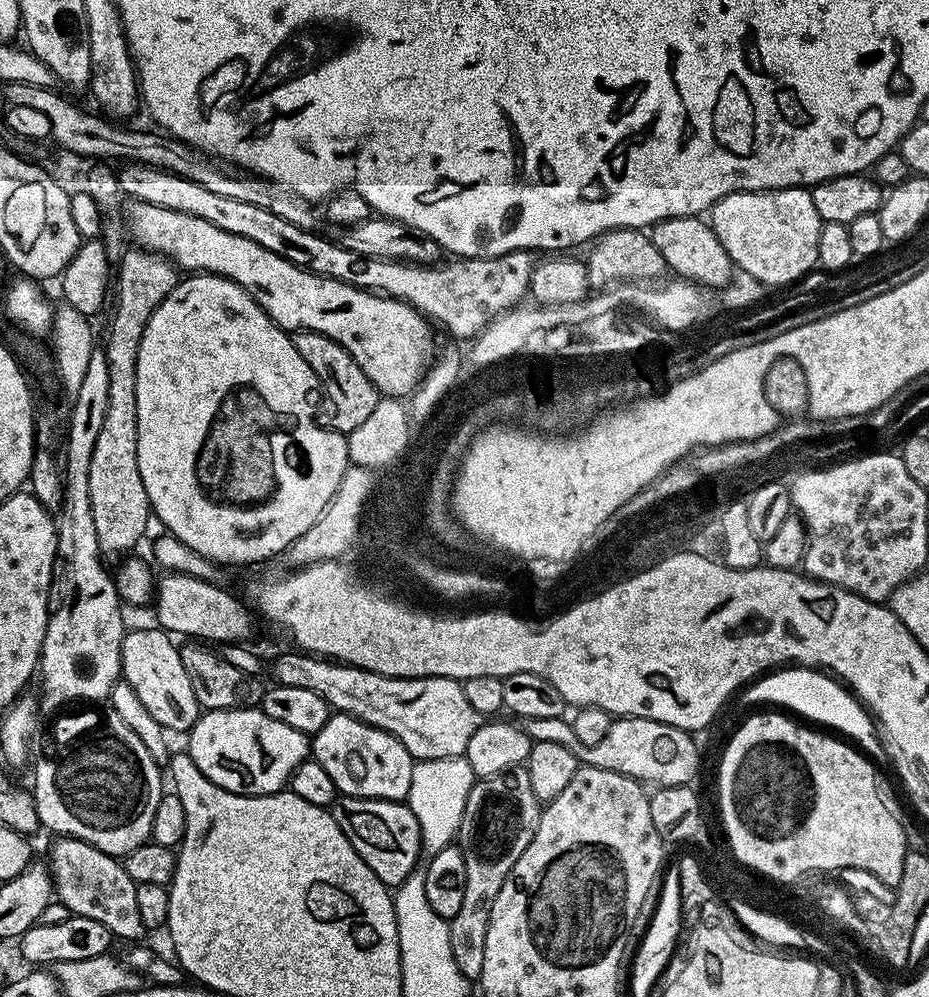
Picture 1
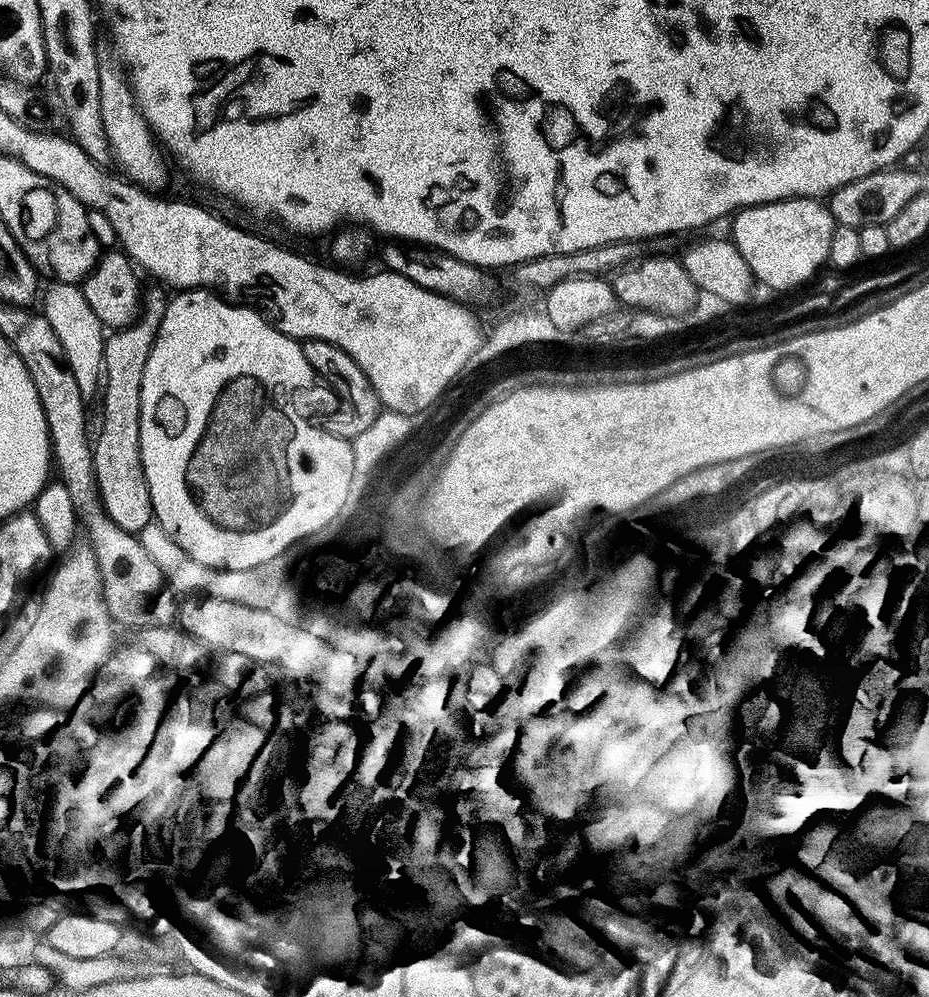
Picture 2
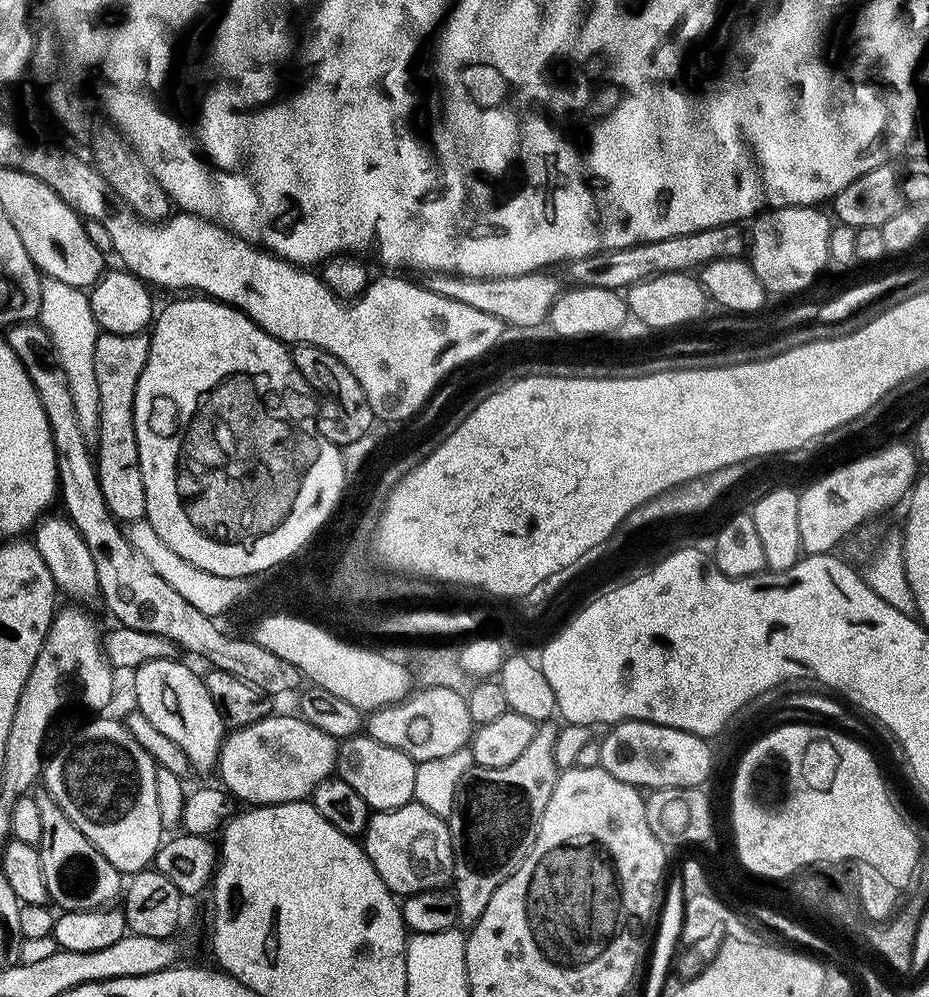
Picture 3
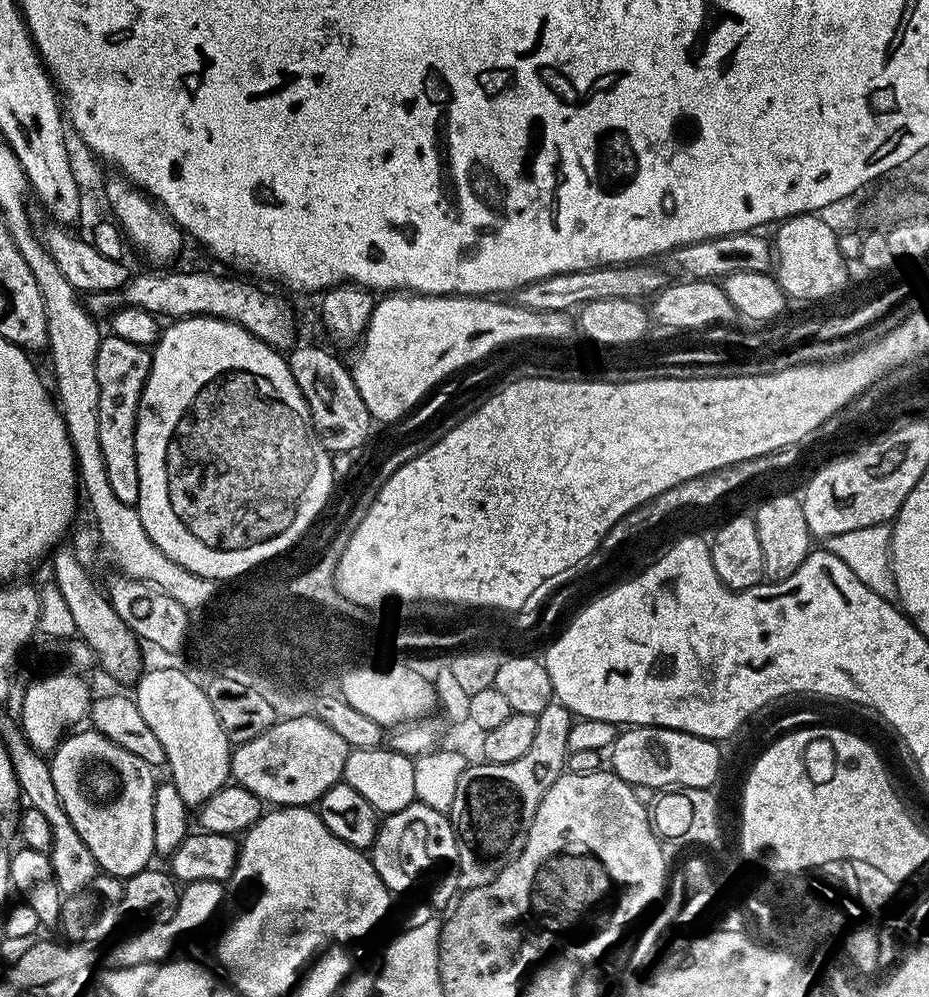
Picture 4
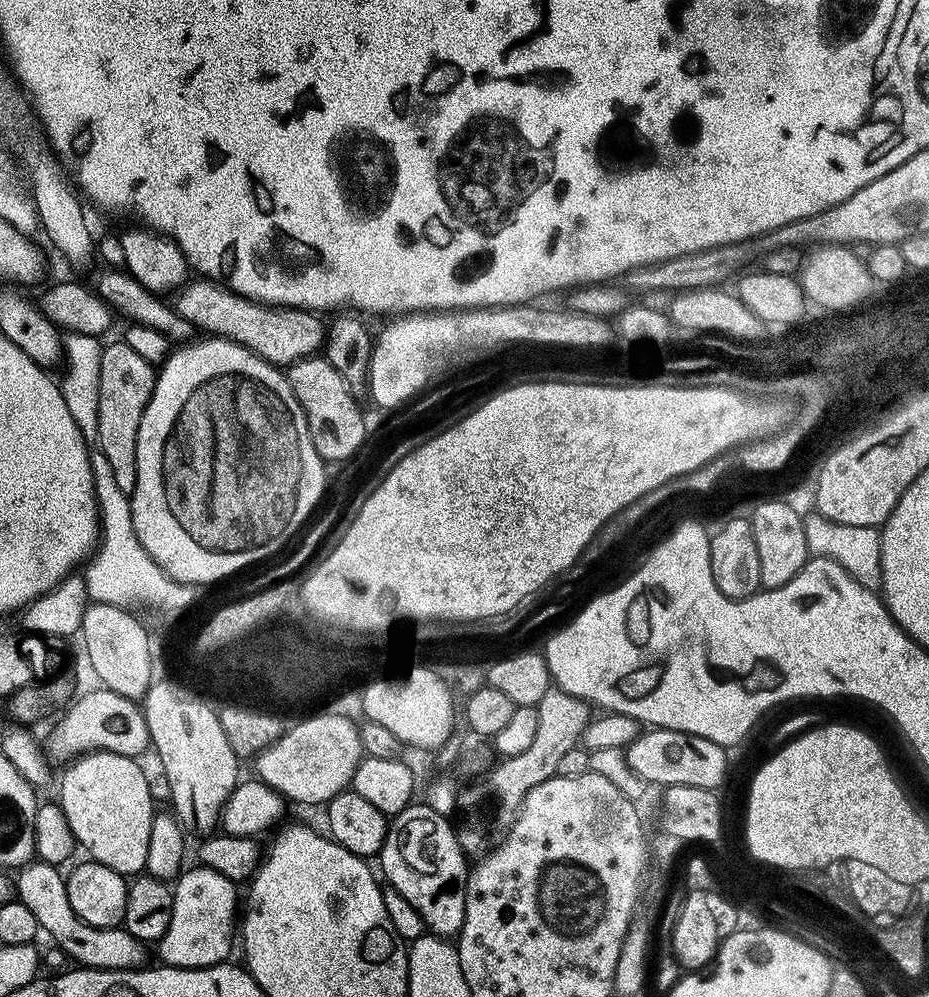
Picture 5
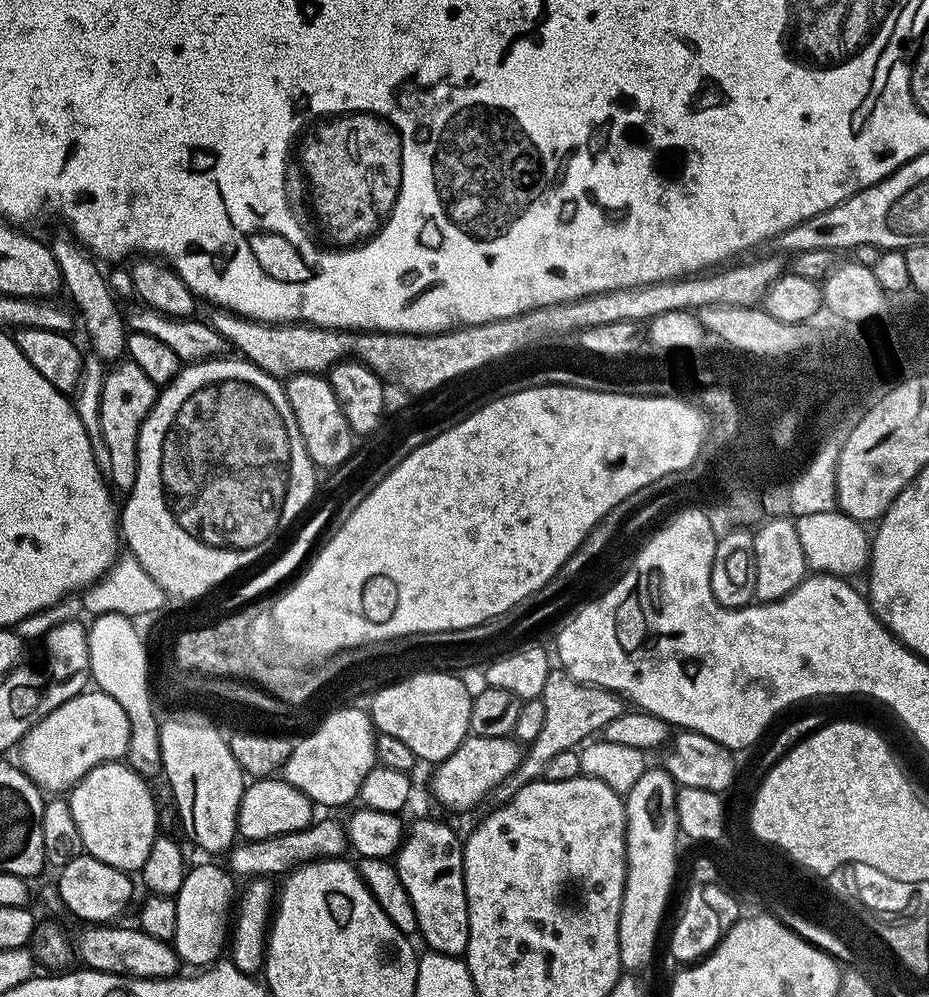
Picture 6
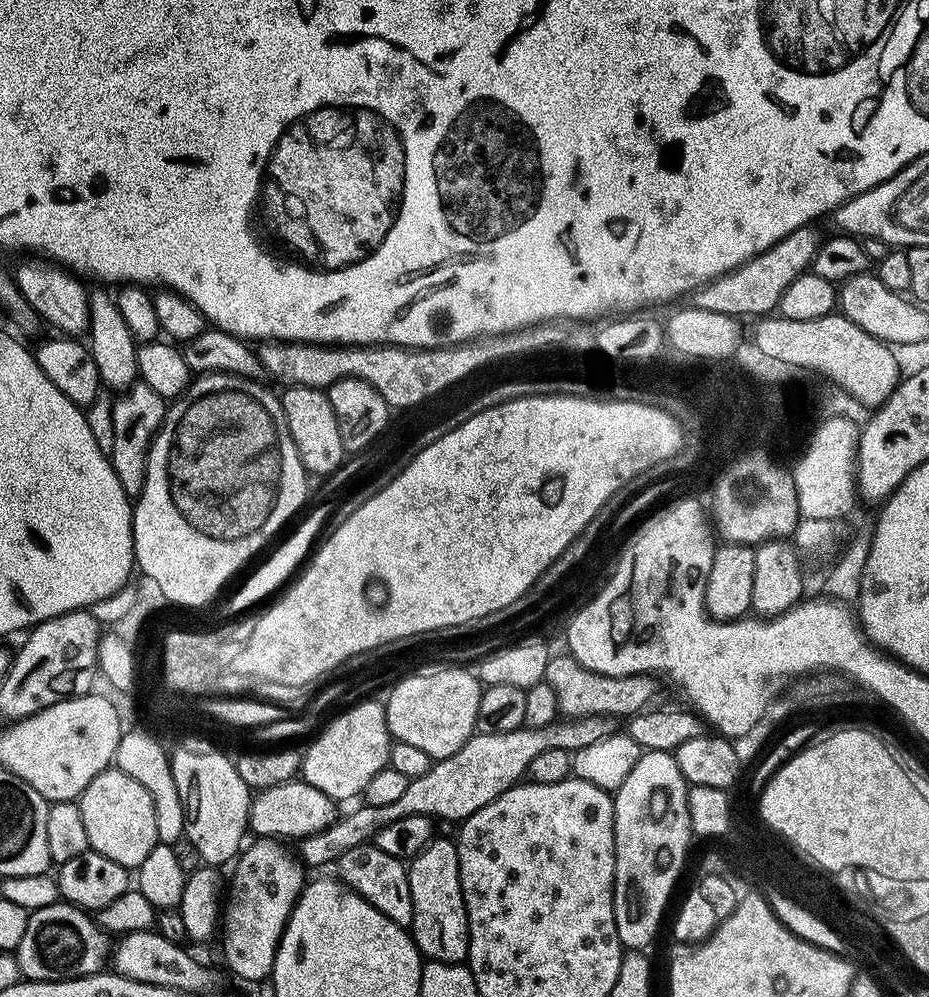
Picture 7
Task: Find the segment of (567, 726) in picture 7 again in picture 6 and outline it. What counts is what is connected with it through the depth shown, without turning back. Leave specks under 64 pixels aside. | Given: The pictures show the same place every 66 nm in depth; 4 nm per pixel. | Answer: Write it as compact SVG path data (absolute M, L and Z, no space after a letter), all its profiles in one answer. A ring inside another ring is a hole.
M469 735L447 759L435 765L432 792L442 805L454 810L468 810L496 786L502 786L509 777L515 775L523 755L523 747L513 737L482 738ZM324 818L315 821L302 831L287 832L269 839L249 840L237 843L229 849L227 865L229 871L237 877L260 878L287 873L297 864L308 863L313 859L341 857L349 847L347 829L343 821L334 818Z

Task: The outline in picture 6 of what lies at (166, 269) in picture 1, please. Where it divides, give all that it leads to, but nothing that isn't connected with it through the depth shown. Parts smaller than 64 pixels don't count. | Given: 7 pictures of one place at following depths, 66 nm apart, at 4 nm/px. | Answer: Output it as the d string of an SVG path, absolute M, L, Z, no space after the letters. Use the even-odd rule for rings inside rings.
M127 358L113 363L104 373L102 402L100 403L100 421L102 438L106 438L106 447L110 454L110 466L106 470L107 479L117 493L131 492L136 481L136 447L140 437L140 427L150 410L156 405L158 386L146 378L142 366Z

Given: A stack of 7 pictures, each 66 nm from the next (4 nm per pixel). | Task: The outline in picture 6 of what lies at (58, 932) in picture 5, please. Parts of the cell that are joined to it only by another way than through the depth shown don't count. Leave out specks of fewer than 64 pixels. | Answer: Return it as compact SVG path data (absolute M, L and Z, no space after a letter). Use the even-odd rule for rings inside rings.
M84 926L74 936L74 952L84 959L83 967L93 972L112 972L115 976L134 976L137 980L166 980L181 971L182 961L169 941L159 940L139 927Z

